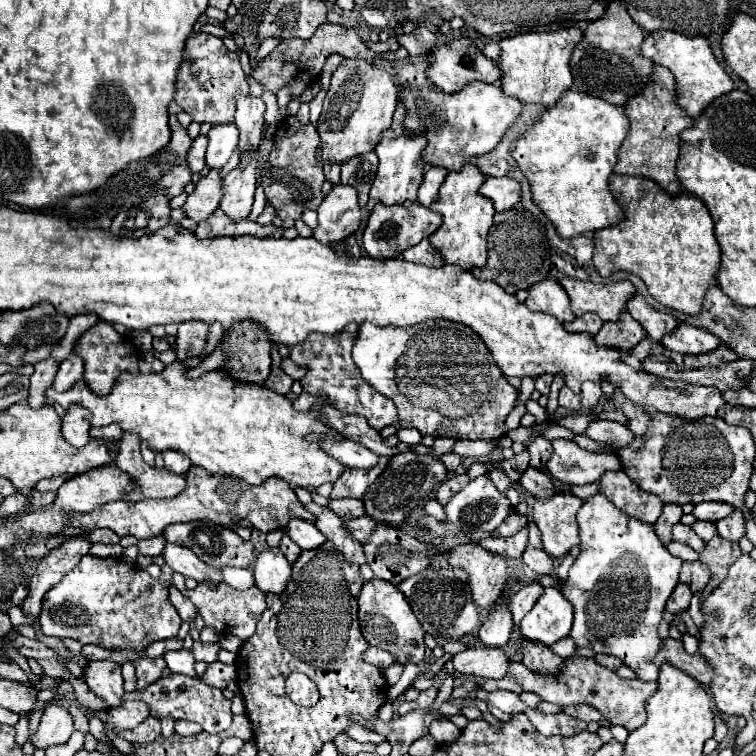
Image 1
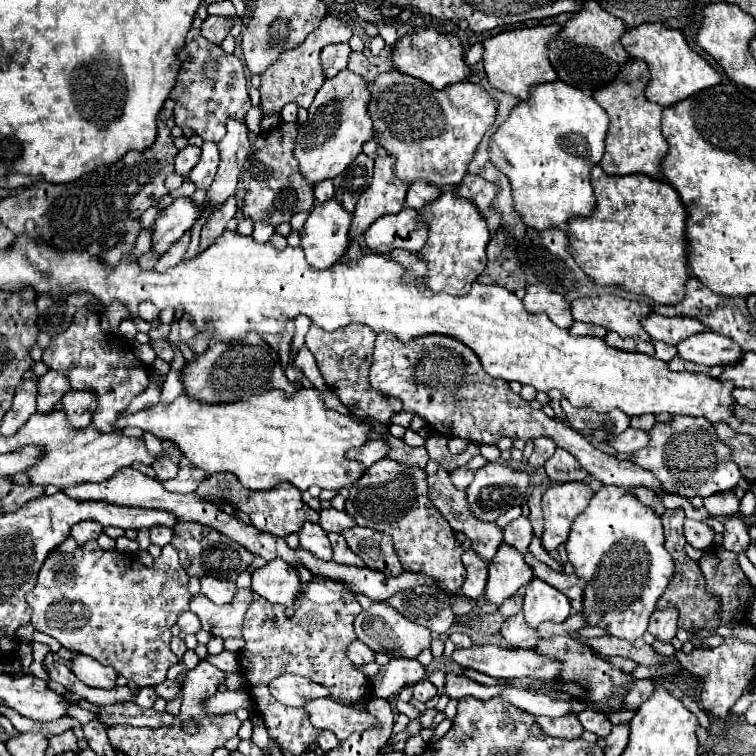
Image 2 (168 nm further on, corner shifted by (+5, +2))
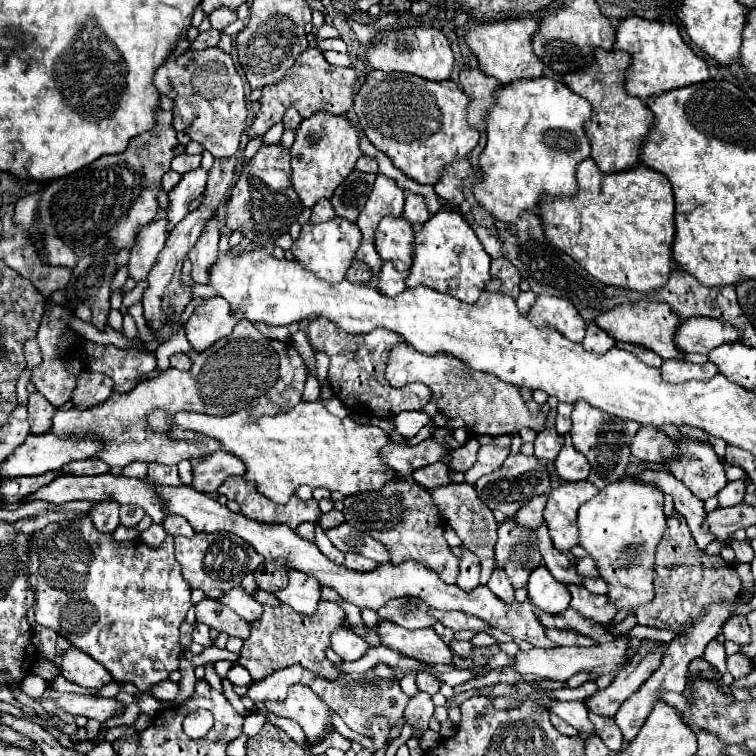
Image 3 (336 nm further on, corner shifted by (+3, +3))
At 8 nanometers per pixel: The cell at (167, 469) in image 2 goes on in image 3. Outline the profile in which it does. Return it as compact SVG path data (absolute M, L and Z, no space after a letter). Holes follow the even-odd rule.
M149 463L149 481L159 485L181 485L181 479L177 475L177 465L161 465L161 463Z

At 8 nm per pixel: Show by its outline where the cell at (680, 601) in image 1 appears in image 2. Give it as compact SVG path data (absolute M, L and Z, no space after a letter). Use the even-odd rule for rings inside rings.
M661 608L657 610L651 620L649 620L649 632L661 640L661 642L671 642L671 638L675 636L675 630L677 630L677 618L679 618L679 612L675 608Z

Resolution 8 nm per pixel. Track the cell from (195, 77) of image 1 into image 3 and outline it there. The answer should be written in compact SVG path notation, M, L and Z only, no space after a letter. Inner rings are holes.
M217 47L187 51L177 59L167 59L153 77L161 95L173 99L173 127L199 141L213 157L233 157L245 131L247 103L243 79L237 75L233 59Z

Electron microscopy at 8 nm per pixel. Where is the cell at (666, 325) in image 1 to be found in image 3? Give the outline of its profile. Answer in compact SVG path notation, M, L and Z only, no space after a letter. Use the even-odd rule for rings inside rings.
M691 317L685 319L677 329L675 341L687 353L709 353L709 349L715 349L715 345L741 341L741 333L737 333L737 329L725 321Z

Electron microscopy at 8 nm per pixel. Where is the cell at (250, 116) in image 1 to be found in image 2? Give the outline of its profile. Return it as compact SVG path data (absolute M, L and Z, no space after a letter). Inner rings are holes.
M229 118L227 134L219 142L219 156L221 156L219 170L215 182L207 190L207 198L211 200L213 206L223 204L235 192L239 172L249 152L251 152L251 142L249 142L247 124L239 118Z

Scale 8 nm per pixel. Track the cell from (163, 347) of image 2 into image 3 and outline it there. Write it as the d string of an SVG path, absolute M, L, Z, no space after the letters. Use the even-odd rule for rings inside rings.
M175 353L171 357L171 367L179 369L179 371L189 371L191 369L191 359L187 353Z

